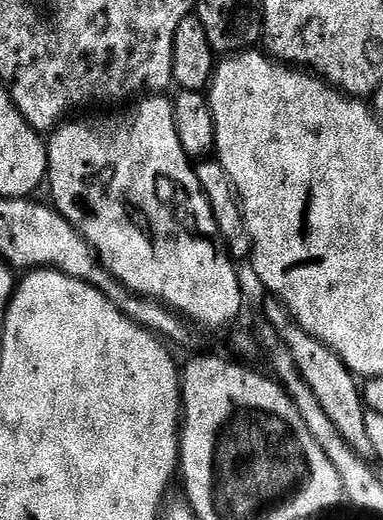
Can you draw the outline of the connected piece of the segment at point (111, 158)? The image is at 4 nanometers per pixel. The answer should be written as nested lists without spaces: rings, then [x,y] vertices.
[[[162,93],[148,95],[130,105],[135,105],[135,107],[127,106],[122,109],[127,109],[127,111],[122,111],[119,115],[106,115],[103,119],[71,118],[55,127],[49,136],[46,149],[48,187],[50,183],[50,195],[54,198],[52,206],[90,242],[91,247],[98,254],[98,260],[108,269],[108,273],[112,273],[112,277],[119,279],[123,285],[135,291],[136,294],[166,304],[167,307],[189,320],[191,324],[199,323],[200,326],[207,327],[210,331],[218,331],[221,327],[237,321],[238,314],[242,311],[242,283],[238,280],[237,269],[234,268],[237,267],[235,260],[231,259],[226,244],[222,241],[222,235],[218,231],[214,214],[206,200],[206,194],[200,189],[200,181],[194,172],[195,164],[184,153],[184,145],[180,145],[180,137],[176,133],[174,105],[169,98],[165,99],[166,97]]]

